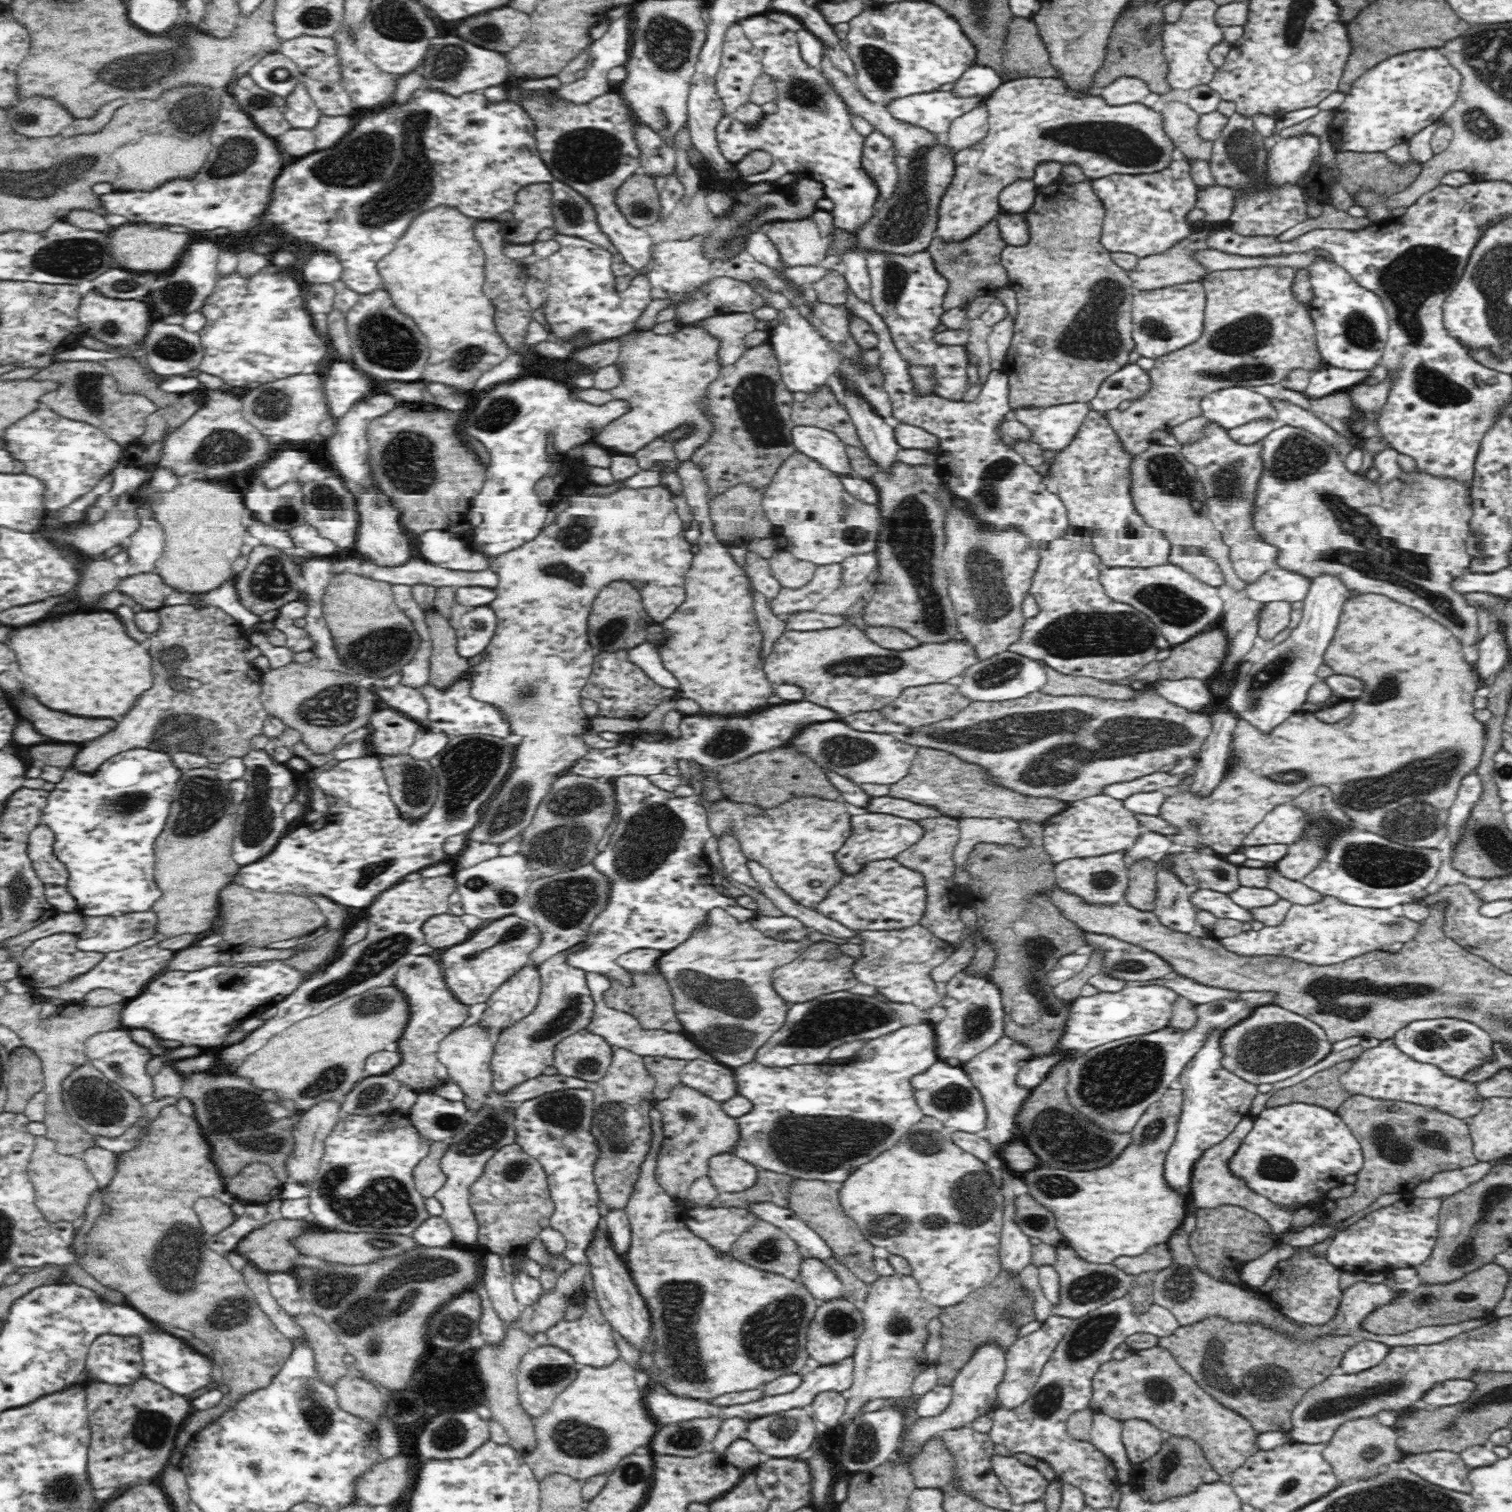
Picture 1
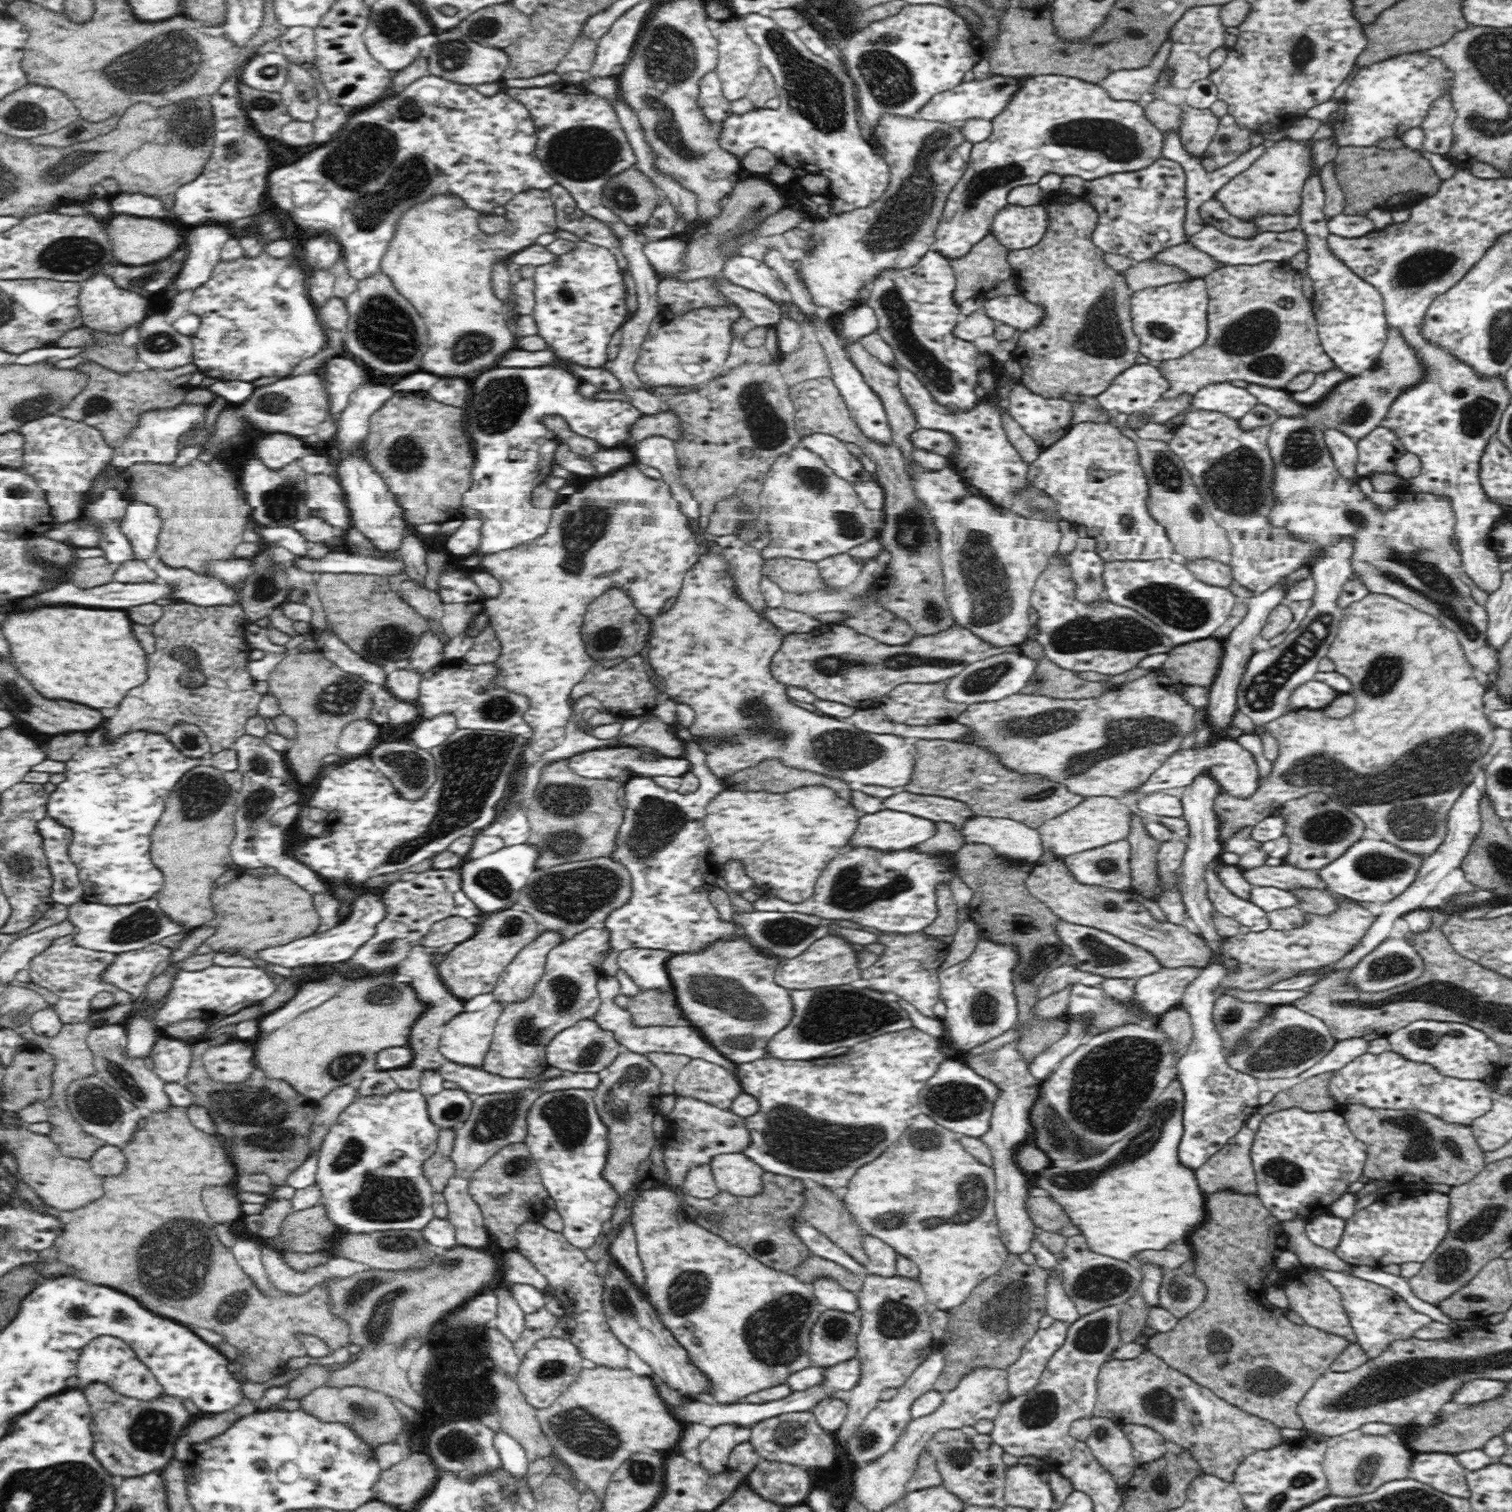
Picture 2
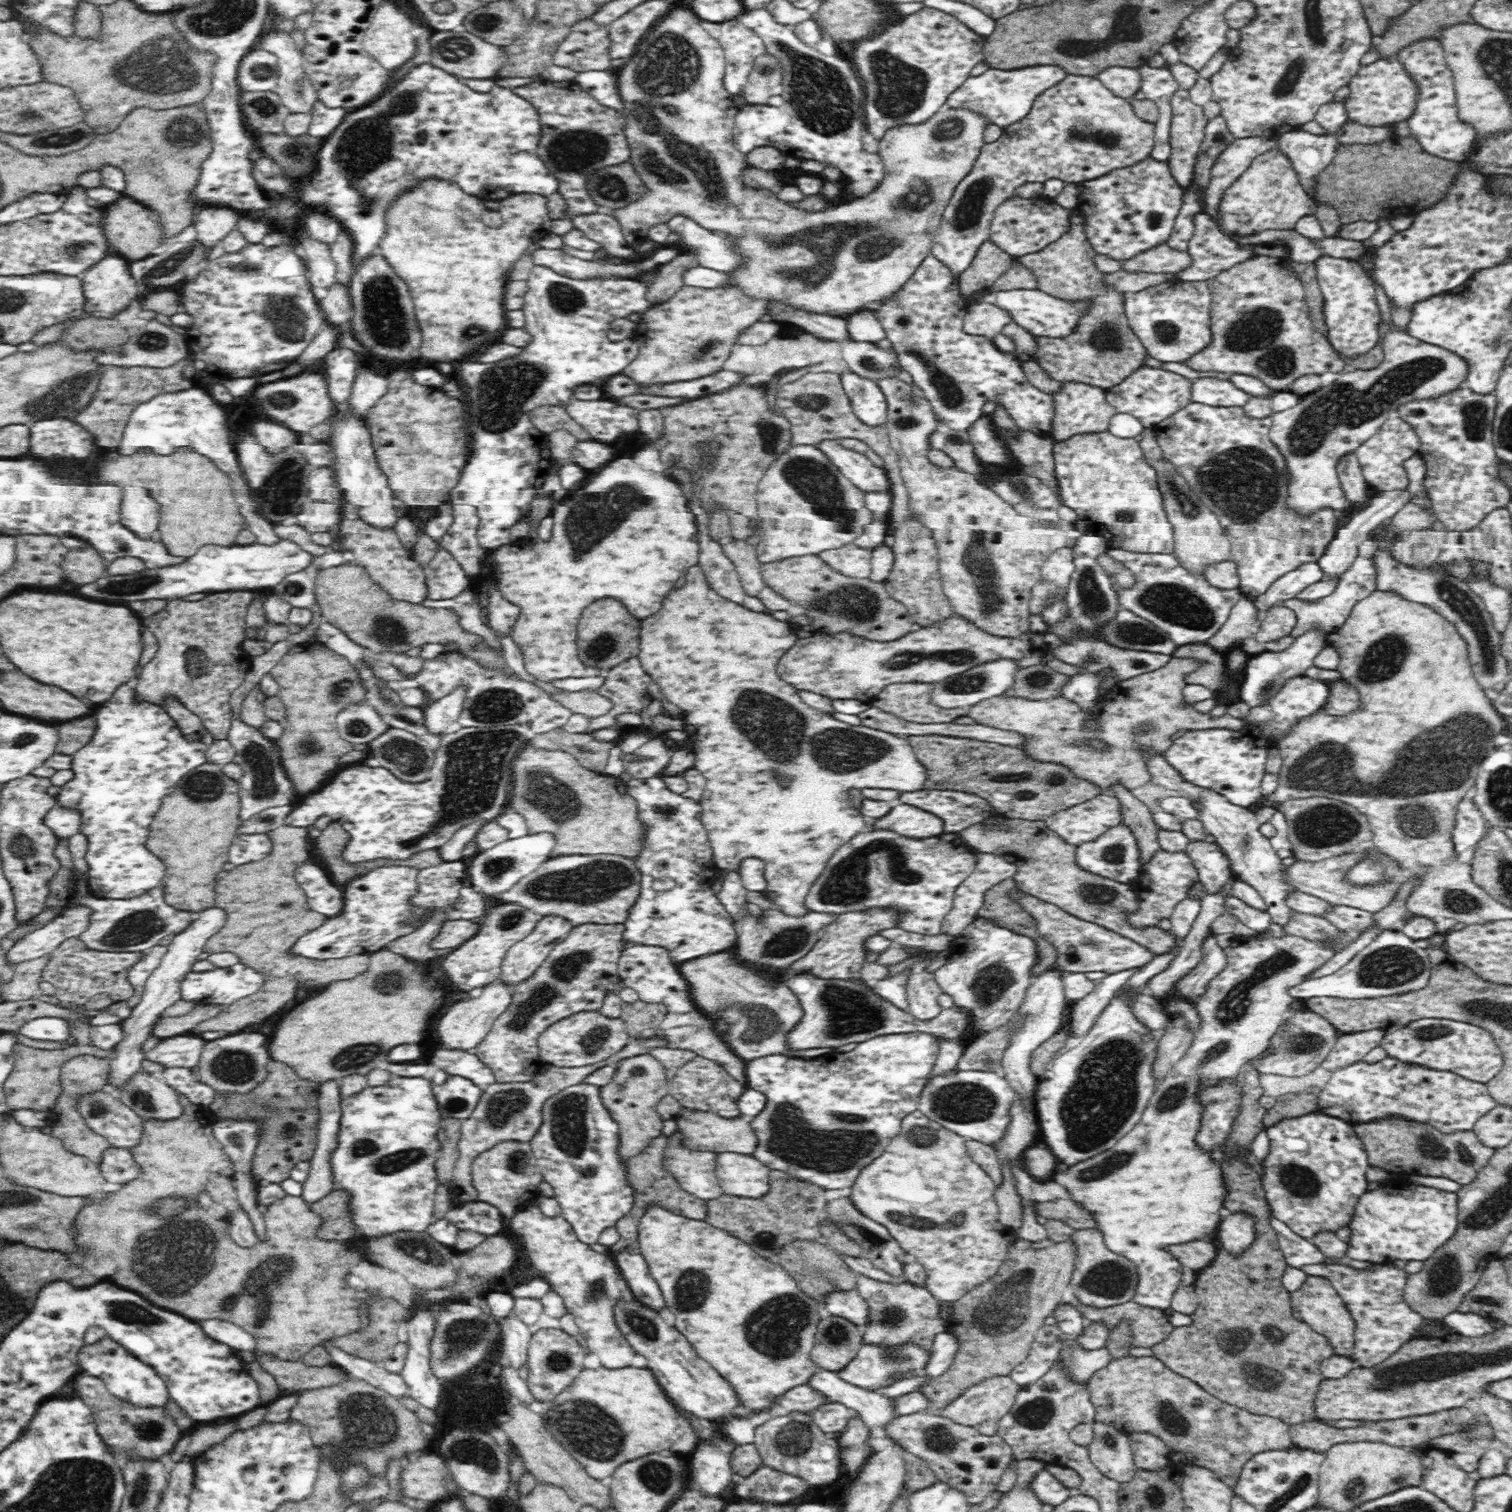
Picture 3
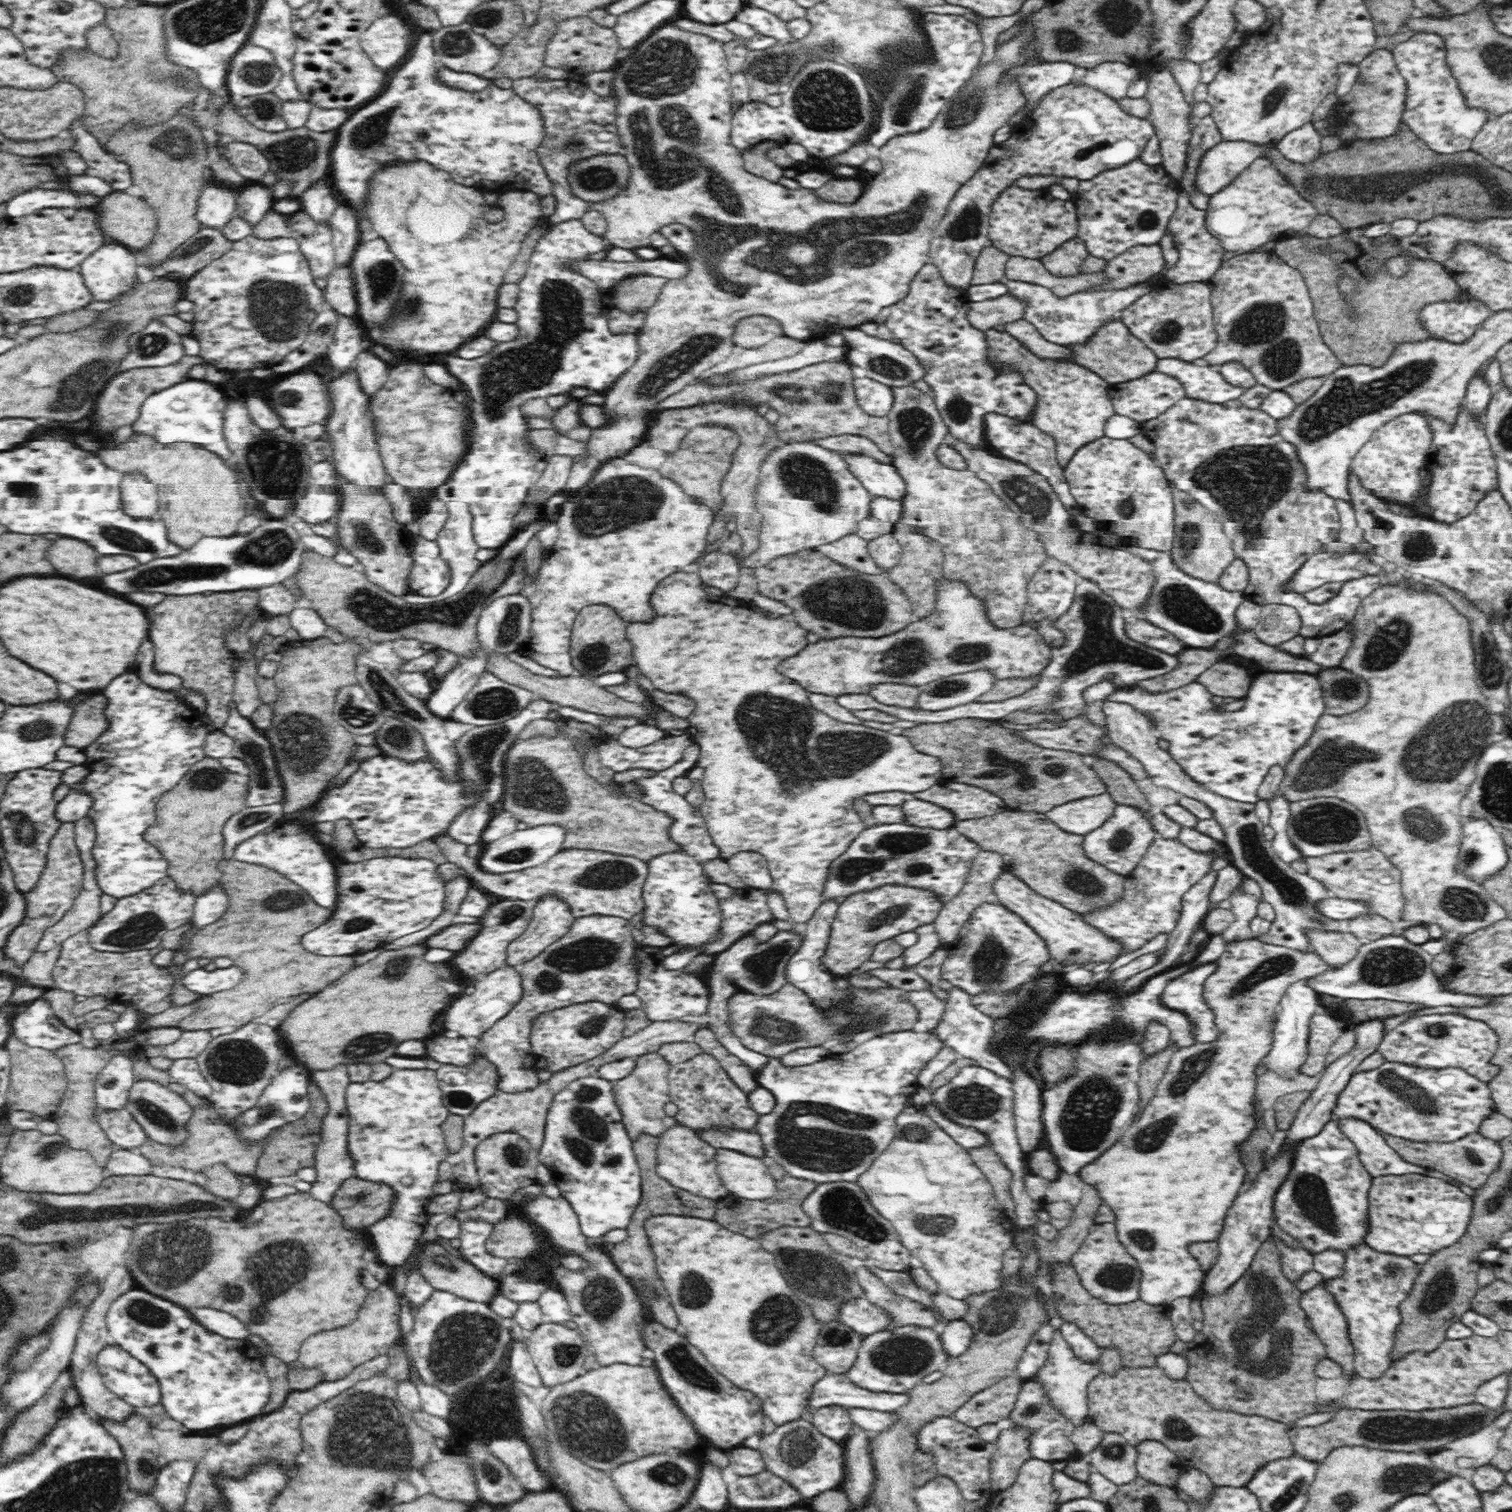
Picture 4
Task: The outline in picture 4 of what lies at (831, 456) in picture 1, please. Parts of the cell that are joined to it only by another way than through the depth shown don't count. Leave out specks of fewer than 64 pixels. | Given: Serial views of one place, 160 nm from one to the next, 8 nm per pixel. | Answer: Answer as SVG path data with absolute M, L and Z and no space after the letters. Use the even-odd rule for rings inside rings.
M845 454L843 457L850 472L862 482L863 487L869 490L872 496L903 500L907 495L906 483L894 465L878 462L875 458L866 455Z

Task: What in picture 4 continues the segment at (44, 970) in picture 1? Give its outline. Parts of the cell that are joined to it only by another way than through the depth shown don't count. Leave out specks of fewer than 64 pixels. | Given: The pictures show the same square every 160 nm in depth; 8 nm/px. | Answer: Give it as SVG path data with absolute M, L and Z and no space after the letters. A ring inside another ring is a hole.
M84 929L73 937L68 937L60 944L60 949L61 953L53 968L55 987L86 997L118 998L118 1000L132 1000L132 996L158 988L158 1014L171 1005L173 978L168 973L168 967L156 966L153 963L153 958L162 950L162 945L127 953L102 952L90 946L89 929Z

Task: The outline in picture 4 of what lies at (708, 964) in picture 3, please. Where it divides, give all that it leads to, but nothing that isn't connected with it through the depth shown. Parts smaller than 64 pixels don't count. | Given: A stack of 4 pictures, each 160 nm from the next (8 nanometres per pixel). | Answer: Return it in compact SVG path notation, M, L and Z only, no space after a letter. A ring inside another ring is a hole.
M845 977L838 978L837 982L840 984L838 989L846 991L848 996L830 1008L819 1008L809 994L790 982L769 995L755 995L739 990L727 1000L726 1025L747 1049L779 1059L792 1051L819 1047L830 1040L848 1042L865 1030L874 1030L876 1035L913 1030L919 1014L909 1001L908 991L883 982L876 988L860 988L849 984Z

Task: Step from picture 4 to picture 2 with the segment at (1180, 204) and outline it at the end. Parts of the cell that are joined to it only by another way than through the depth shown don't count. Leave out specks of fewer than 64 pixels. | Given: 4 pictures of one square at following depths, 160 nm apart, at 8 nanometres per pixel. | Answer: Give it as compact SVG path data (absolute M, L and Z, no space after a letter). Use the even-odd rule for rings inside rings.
M1205 224L1200 232L1193 234L1189 238L1189 242L1196 249L1215 258L1217 261L1217 268L1215 270L1226 268L1226 266L1258 265L1267 261L1289 261L1289 258L1292 258L1294 254L1298 254L1300 250L1307 250L1306 234L1300 228L1283 233L1262 231L1254 238L1244 239L1228 236L1219 229L1216 229L1215 226Z

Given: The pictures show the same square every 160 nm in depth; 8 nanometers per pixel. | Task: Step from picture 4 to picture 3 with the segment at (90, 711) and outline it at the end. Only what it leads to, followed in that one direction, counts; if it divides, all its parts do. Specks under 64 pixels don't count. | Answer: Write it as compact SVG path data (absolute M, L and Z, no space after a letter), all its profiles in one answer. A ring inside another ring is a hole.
M90 712L86 717L59 724L59 742L56 752L73 755L75 751L86 746L94 736L94 724L96 724L94 712Z

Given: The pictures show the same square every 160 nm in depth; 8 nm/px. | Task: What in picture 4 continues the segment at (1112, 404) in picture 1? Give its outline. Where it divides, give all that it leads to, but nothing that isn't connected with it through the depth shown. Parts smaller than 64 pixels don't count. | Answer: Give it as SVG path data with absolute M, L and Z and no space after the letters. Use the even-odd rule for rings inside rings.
M1157 370L1128 382L1111 385L1109 395L1112 399L1115 414L1128 417L1139 423L1160 417L1163 413L1166 413L1166 410L1174 407L1174 404L1177 404L1176 402L1187 397L1182 383L1177 378Z

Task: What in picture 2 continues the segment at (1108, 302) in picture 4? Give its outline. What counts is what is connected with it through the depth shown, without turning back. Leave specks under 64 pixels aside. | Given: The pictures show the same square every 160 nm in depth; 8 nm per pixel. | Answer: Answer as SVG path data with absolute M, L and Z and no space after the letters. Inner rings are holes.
M1002 295L993 299L986 298L983 306L985 313L994 320L1013 326L1020 331L1033 328L1043 318L1043 309L1031 304L1026 297Z

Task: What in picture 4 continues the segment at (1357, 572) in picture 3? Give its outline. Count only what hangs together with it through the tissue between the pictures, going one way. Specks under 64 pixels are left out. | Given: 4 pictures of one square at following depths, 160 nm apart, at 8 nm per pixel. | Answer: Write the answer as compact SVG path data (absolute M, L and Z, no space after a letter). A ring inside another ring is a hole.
M1182 398L1176 402L1174 407L1166 410L1160 417L1152 418L1152 420L1140 423L1140 430L1144 436L1148 437L1155 444L1154 459L1158 466L1162 467L1165 477L1172 483L1177 490L1186 491L1194 500L1197 500L1204 508L1207 508L1218 521L1223 524L1223 532L1231 538L1233 552L1236 558L1242 559L1248 568L1249 583L1243 591L1243 594L1250 600L1257 602L1258 605L1287 605L1298 611L1298 615L1302 620L1302 628L1299 635L1308 638L1321 639L1324 636L1336 633L1340 629L1350 626L1358 611L1358 606L1363 598L1370 596L1374 590L1380 586L1380 578L1378 575L1366 575L1354 580L1345 582L1340 592L1334 598L1328 600L1324 604L1312 604L1307 598L1299 592L1293 592L1288 587L1294 574L1300 570L1300 567L1314 554L1321 553L1325 549L1325 545L1333 541L1339 536L1339 512L1335 505L1335 499L1324 494L1306 494L1306 490L1302 490L1302 482L1306 482L1306 474L1302 474L1302 466L1298 466L1298 454L1294 450L1295 446L1290 446L1284 438L1278 438L1278 421L1272 418L1261 409L1250 409L1242 405L1242 401L1224 402L1222 405L1214 405L1211 402L1199 401L1193 398Z

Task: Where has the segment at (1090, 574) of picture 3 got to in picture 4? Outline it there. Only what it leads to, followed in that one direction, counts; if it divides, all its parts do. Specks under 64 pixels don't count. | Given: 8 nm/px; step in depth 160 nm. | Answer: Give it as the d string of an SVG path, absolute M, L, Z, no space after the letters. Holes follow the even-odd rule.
M1088 579L1079 580L1075 588L1073 606L1060 620L1056 620L1056 628L1066 635L1066 644L1062 648L1052 648L1051 661L1040 674L1038 683L1030 690L1012 696L1008 700L1000 702L971 702L961 704L946 710L929 711L920 708L904 708L878 702L869 693L844 694L836 697L838 704L848 710L866 710L875 708L892 715L900 720L920 723L948 722L960 718L978 718L998 721L1008 714L1016 711L1046 712L1054 711L1064 720L1080 717L1082 710L1086 708L1086 701L1082 697L1082 691L1088 686L1093 686L1104 681L1109 675L1114 677L1114 683L1120 688L1132 687L1148 678L1168 674L1178 666L1178 657L1165 654L1136 642L1126 635L1125 620L1122 618L1123 610L1117 607L1112 597L1105 595L1098 584Z

